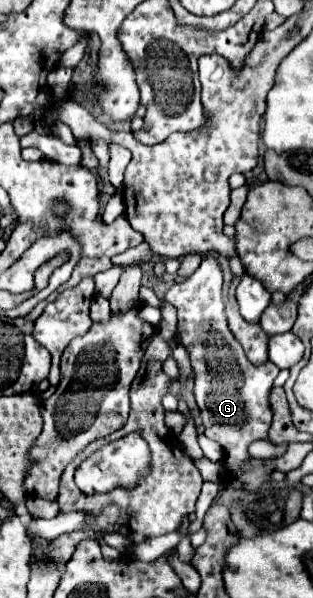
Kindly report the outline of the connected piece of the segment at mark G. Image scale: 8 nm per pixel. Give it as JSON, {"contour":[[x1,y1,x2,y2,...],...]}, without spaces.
{"contour":[[205,256,201,266,185,278,183,282,169,288,165,300,175,306,179,316,179,342,191,354,191,366,195,372,195,398,201,408,205,436,219,442,225,450,225,464,229,468,231,484,235,488,243,488,247,492,259,488,263,482,271,480,271,468,259,466,249,470,239,470,239,464,249,460,247,446,253,440,265,440,267,430,271,426,271,408,269,408,269,392,273,388,273,380,279,374,275,364,267,362,263,366,253,366,243,348,237,344,235,336,229,332,225,318,225,300,223,300,223,272,213,256]]}

